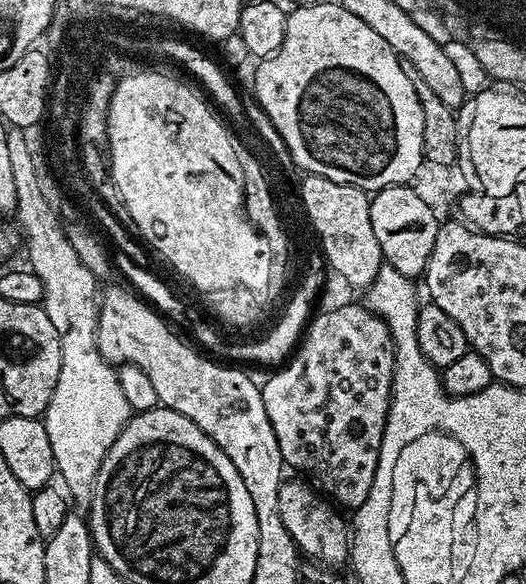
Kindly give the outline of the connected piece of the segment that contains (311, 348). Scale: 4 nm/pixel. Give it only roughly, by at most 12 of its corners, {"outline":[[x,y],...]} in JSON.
{"outline":[[382,317],[309,321],[261,385],[283,465],[368,498],[394,385]]}

